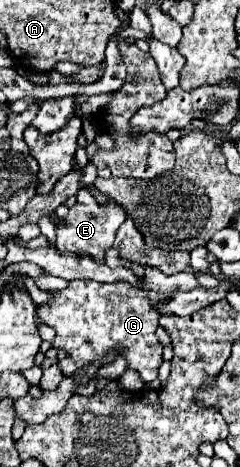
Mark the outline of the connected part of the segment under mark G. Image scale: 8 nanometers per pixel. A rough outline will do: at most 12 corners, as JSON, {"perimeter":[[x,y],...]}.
{"perimeter":[[71,280],[39,316],[57,332],[63,374],[105,352],[143,382],[163,346],[153,302],[173,294],[129,282]]}

